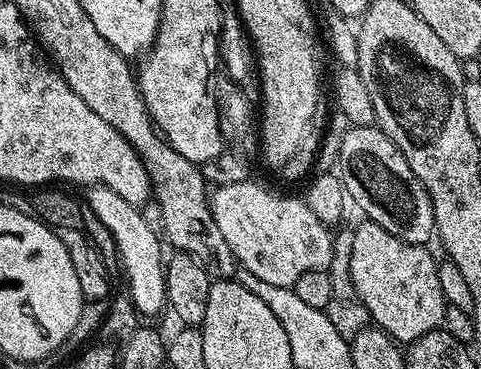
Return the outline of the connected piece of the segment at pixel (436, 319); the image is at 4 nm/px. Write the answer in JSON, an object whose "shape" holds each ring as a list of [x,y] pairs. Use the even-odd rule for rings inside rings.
{"shape":[[[367,219],[353,236],[352,281],[371,322],[399,343],[420,339],[439,328],[448,304],[440,287],[439,262],[426,245],[413,245],[384,231],[380,223]]]}

